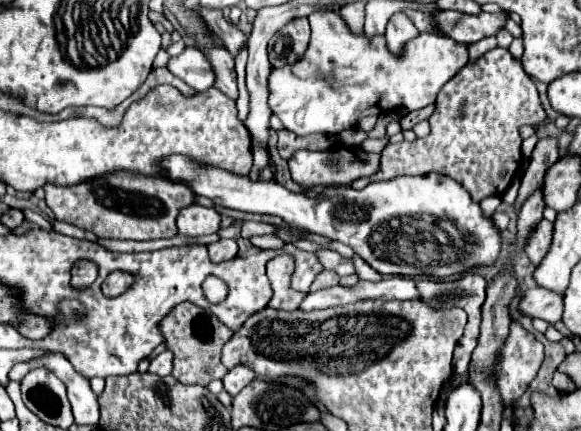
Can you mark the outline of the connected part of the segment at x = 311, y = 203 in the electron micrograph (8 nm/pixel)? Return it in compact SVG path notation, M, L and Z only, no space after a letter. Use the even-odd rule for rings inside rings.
M172 155L162 167L170 171L170 181L188 183L194 193L210 197L214 205L278 215L288 225L340 241L382 275L434 275L444 279L476 265L490 265L500 255L500 233L492 219L482 217L480 205L470 199L460 183L440 173L374 181L360 191L346 185L326 187L320 195L306 197L288 191L278 181L250 181L250 177L230 175L216 167L194 167L182 155Z

